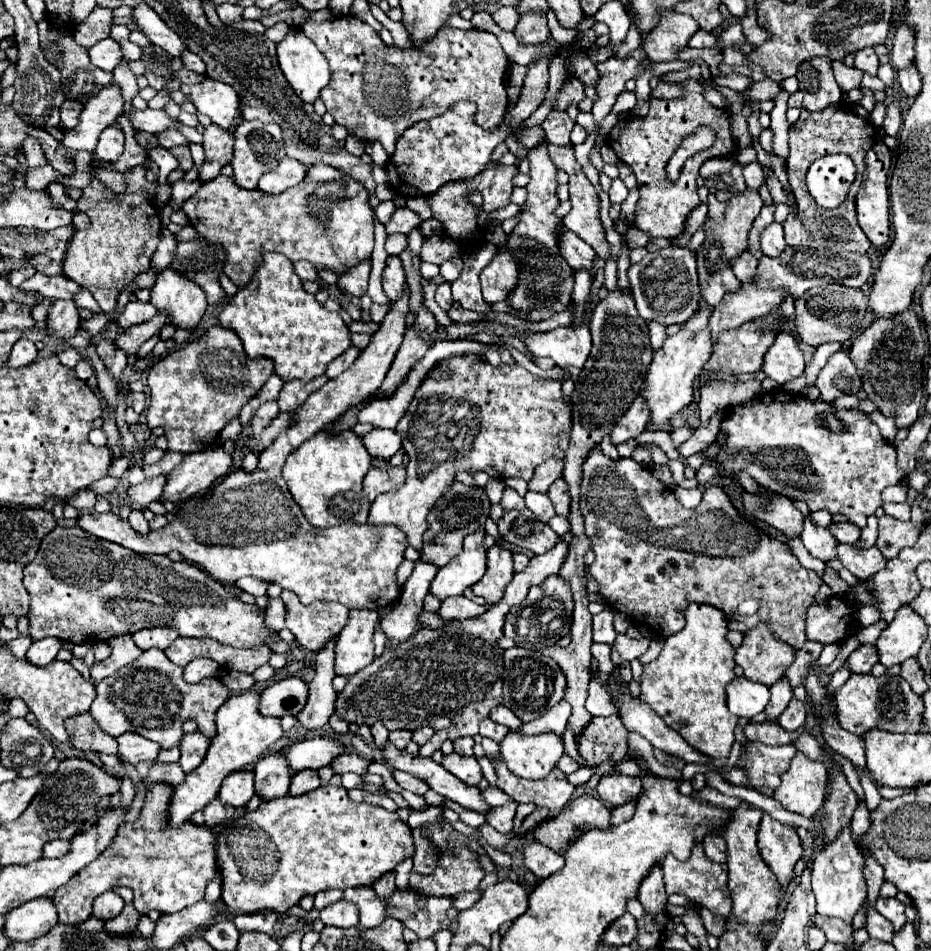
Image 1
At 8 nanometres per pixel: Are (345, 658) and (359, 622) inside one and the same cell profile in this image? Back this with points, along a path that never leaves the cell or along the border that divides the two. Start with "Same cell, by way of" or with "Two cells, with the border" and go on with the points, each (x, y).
Same cell, by way of (347, 644)

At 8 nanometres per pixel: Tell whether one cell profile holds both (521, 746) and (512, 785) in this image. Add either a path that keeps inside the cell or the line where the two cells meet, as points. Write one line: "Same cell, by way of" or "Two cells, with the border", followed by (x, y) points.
Two cells, with the border (500, 755), (502, 755), (508, 770), (514, 776), (518, 776), (521, 779), (544, 779), (556, 767)

